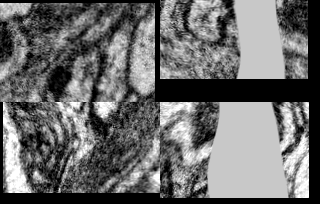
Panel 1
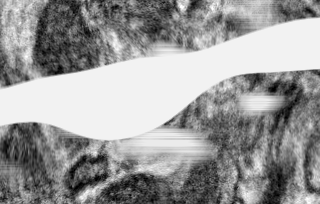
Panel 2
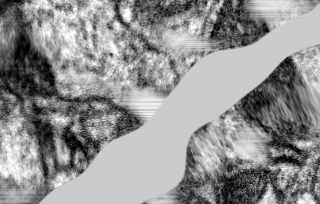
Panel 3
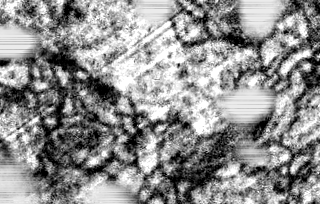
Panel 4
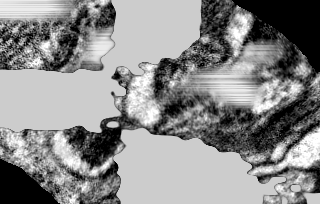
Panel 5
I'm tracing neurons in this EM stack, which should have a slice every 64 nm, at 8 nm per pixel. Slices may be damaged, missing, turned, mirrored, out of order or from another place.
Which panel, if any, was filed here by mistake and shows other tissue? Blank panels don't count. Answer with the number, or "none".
4

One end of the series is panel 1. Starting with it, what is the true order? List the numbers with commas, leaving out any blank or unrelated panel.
1, 5, 2, 3

